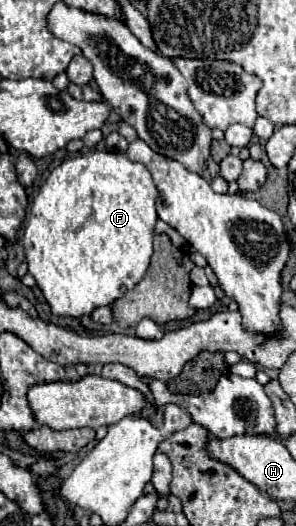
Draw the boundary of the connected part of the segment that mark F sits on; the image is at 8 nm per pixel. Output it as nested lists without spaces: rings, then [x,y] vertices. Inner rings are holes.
[[[96,150],[96,152],[88,152],[88,154],[80,154],[76,158],[64,160],[58,168],[54,168],[48,176],[48,180],[42,184],[38,196],[32,202],[32,210],[26,216],[24,221],[24,236],[22,236],[22,244],[24,244],[25,260],[28,262],[28,272],[34,276],[38,288],[42,290],[46,302],[50,304],[50,312],[54,316],[70,316],[70,318],[82,318],[82,316],[90,316],[94,312],[94,308],[112,304],[114,300],[118,300],[122,294],[126,294],[128,290],[132,290],[144,276],[148,264],[150,264],[150,256],[152,256],[152,236],[154,236],[154,224],[158,220],[156,216],[156,202],[158,190],[154,190],[154,182],[150,172],[138,164],[138,162],[130,162],[124,154],[120,152],[108,152],[108,150]]]

